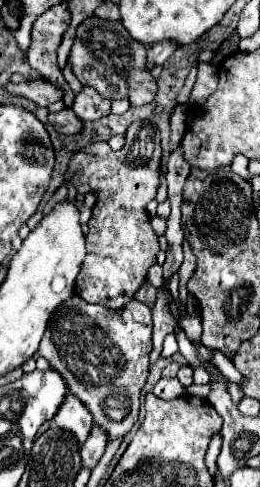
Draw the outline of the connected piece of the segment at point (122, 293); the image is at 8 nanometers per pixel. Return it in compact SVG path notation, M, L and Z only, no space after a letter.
M133 122L125 132L125 146L119 152L113 152L106 142L95 142L81 148L65 174L65 180L73 182L79 194L87 194L97 190L97 202L93 206L93 216L89 220L89 234L87 234L87 258L79 272L77 290L79 296L89 304L103 304L107 308L121 308L125 306L133 294L143 284L149 266L157 260L159 242L150 224L150 216L146 205L155 198L159 186L161 172L161 140L159 128L151 122Z

